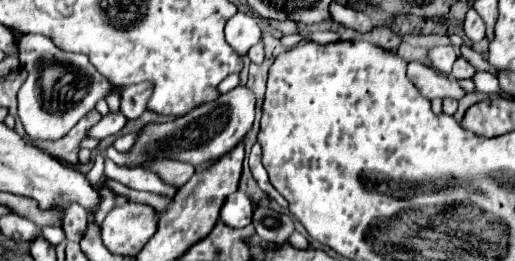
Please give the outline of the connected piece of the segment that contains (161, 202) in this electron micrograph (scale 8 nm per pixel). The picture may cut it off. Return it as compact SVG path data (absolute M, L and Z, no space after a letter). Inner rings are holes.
M108 178L108 187L114 190L118 195L124 196L130 202L142 202L152 206L156 212L162 212L168 204L172 204L172 198L162 196L162 194L154 194L154 192L136 192L128 186L124 186L114 180Z

